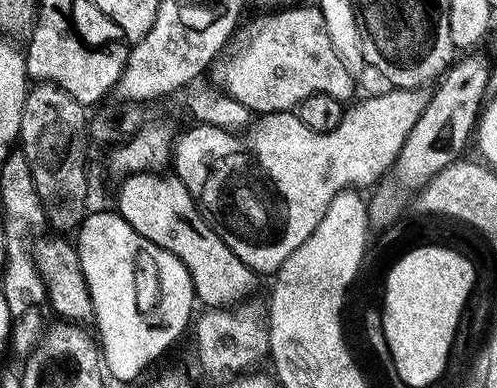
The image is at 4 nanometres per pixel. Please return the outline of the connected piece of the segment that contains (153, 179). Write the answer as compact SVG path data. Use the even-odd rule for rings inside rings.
M161 172L131 173L129 177L121 182L122 186L118 189L117 213L119 213L136 232L144 235L144 239L156 243L156 247L164 247L164 251L176 255L176 259L180 259L180 263L184 263L184 267L192 279L194 296L201 304L202 301L206 304L205 308L207 310L225 309L245 302L247 298L249 298L246 296L254 289L254 280L256 280L254 270L249 269L249 267L232 252L228 247L228 243L224 243L224 239L220 239L220 235L216 235L216 231L212 231L212 227L206 222L204 215L198 209L197 203L192 199L188 187L184 187L184 183L180 178L176 175L169 175L170 177L162 176L166 175L163 175Z

